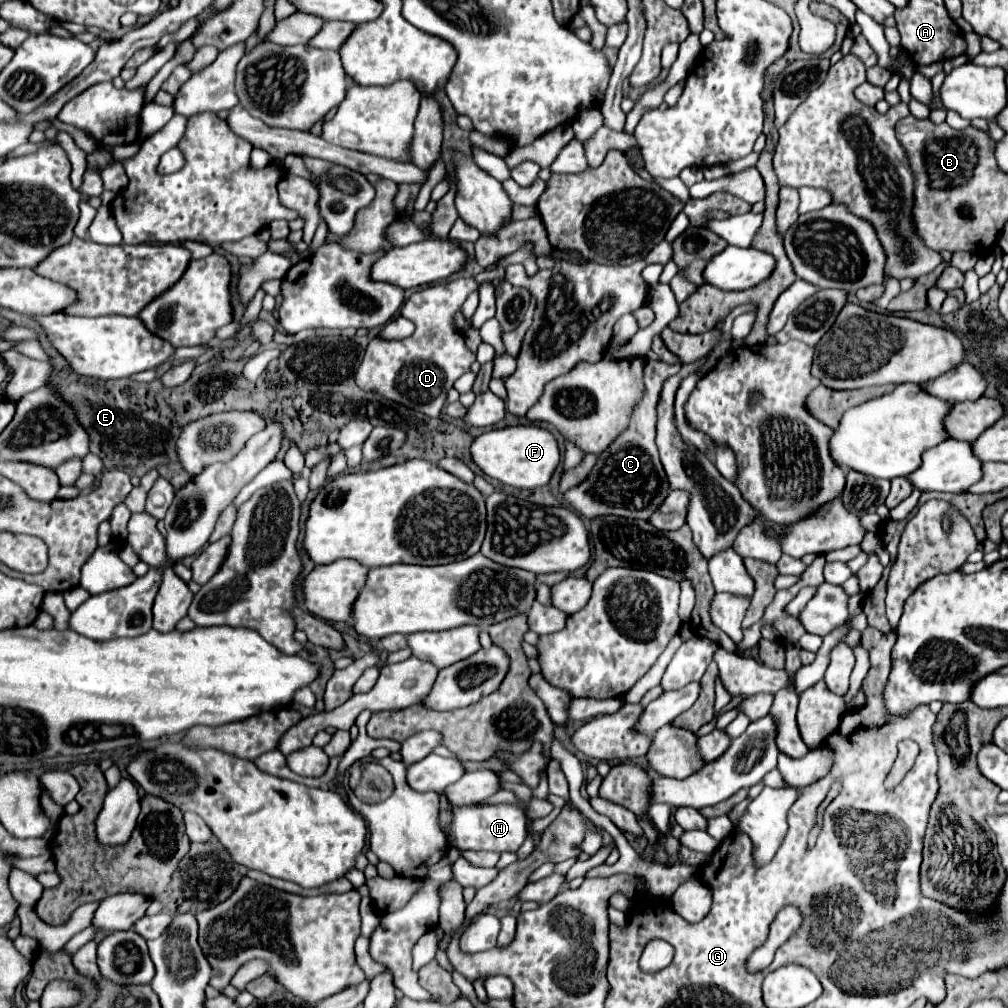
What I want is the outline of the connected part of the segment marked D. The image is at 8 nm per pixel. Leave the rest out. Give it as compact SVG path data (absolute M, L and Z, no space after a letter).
M456 278L414 292L404 302L400 316L412 320L416 324L416 332L404 340L374 338L356 370L356 384L366 392L376 392L426 416L440 416L446 404L446 392L476 360L476 356L466 348L464 336L452 322L452 316L460 310L472 290L476 290L474 278Z

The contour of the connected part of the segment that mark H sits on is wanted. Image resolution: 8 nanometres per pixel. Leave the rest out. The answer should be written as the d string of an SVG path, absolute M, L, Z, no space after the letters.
M516 804L492 806L464 806L454 808L454 822L450 826L458 850L488 850L488 852L518 852L526 840L526 818Z

